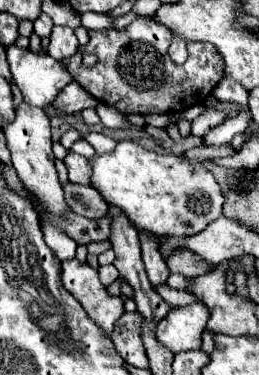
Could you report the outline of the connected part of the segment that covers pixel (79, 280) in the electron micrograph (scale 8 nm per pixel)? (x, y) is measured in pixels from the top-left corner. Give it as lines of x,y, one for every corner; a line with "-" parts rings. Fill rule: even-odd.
66,260
62,262
62,284
76,296
88,316
110,338
114,322
124,314
124,306
120,298
106,294
106,288
96,276
96,270
78,260

